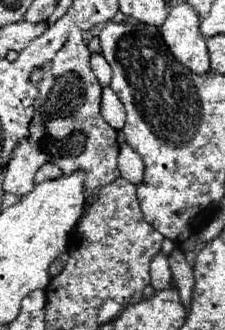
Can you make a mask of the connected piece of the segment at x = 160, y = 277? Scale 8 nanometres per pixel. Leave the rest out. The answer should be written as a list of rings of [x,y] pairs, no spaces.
[[[159,253],[151,261],[151,285],[155,289],[167,289],[167,287],[171,287],[171,269],[169,269],[167,257],[163,253]]]

